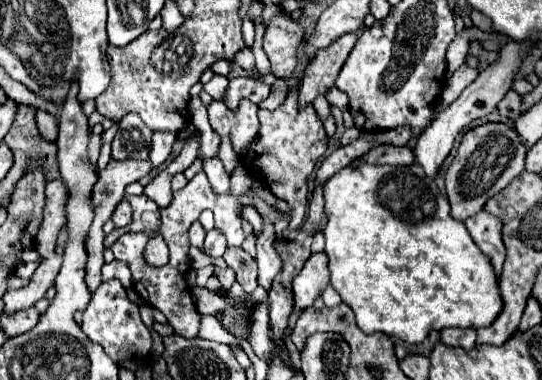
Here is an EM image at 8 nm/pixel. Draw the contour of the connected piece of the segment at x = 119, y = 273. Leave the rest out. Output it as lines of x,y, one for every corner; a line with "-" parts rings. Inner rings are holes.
117,259
103,265
103,279
105,279
105,281
109,281
109,279
119,279
125,289
131,289
131,287
133,287
133,279
131,279
131,269
129,269
129,265
123,263
123,261
117,261

